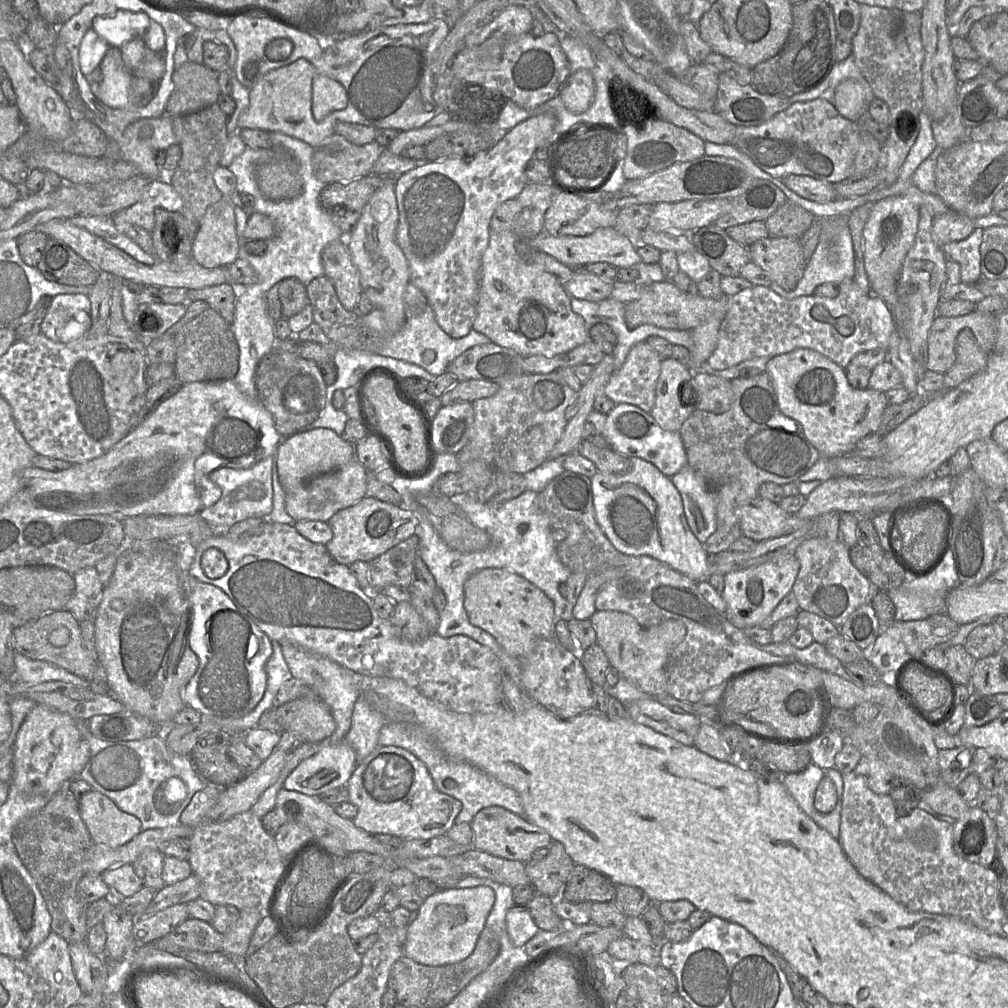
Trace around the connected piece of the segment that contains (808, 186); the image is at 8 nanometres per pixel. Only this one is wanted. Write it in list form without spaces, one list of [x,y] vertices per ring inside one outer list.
[[[794,174],[787,175],[781,180],[789,190],[810,201],[827,203],[837,198],[834,183]]]

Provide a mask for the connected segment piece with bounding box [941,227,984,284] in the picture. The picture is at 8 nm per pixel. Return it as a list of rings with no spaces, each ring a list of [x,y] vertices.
[[[975,227],[966,239],[947,243],[941,248],[947,259],[959,263],[960,280],[964,284],[976,283],[982,276],[980,245],[983,230]]]

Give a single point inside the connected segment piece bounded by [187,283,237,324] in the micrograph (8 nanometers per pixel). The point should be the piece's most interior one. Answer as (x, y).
(221, 298)

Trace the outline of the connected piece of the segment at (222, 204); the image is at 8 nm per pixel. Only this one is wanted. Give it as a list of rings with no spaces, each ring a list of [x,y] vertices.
[[[228,198],[212,204],[192,242],[192,260],[205,268],[227,267],[238,258],[234,205]]]

